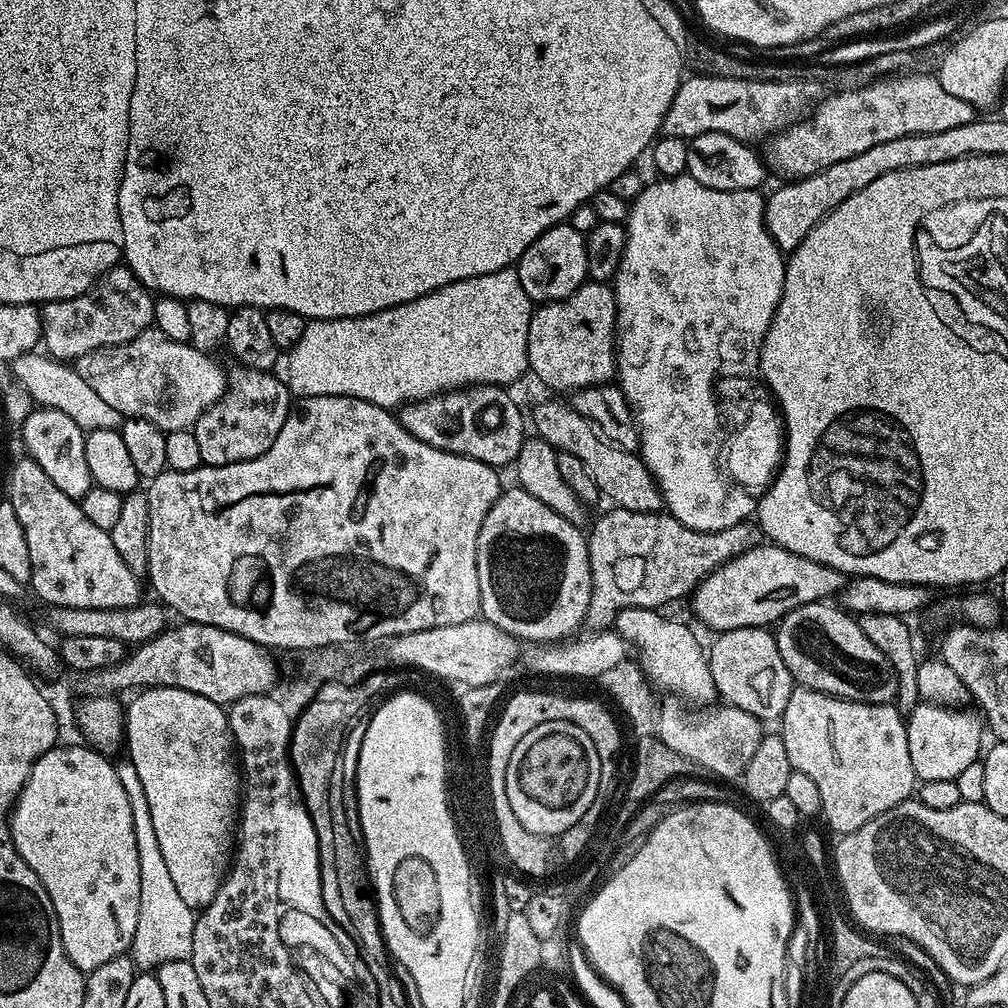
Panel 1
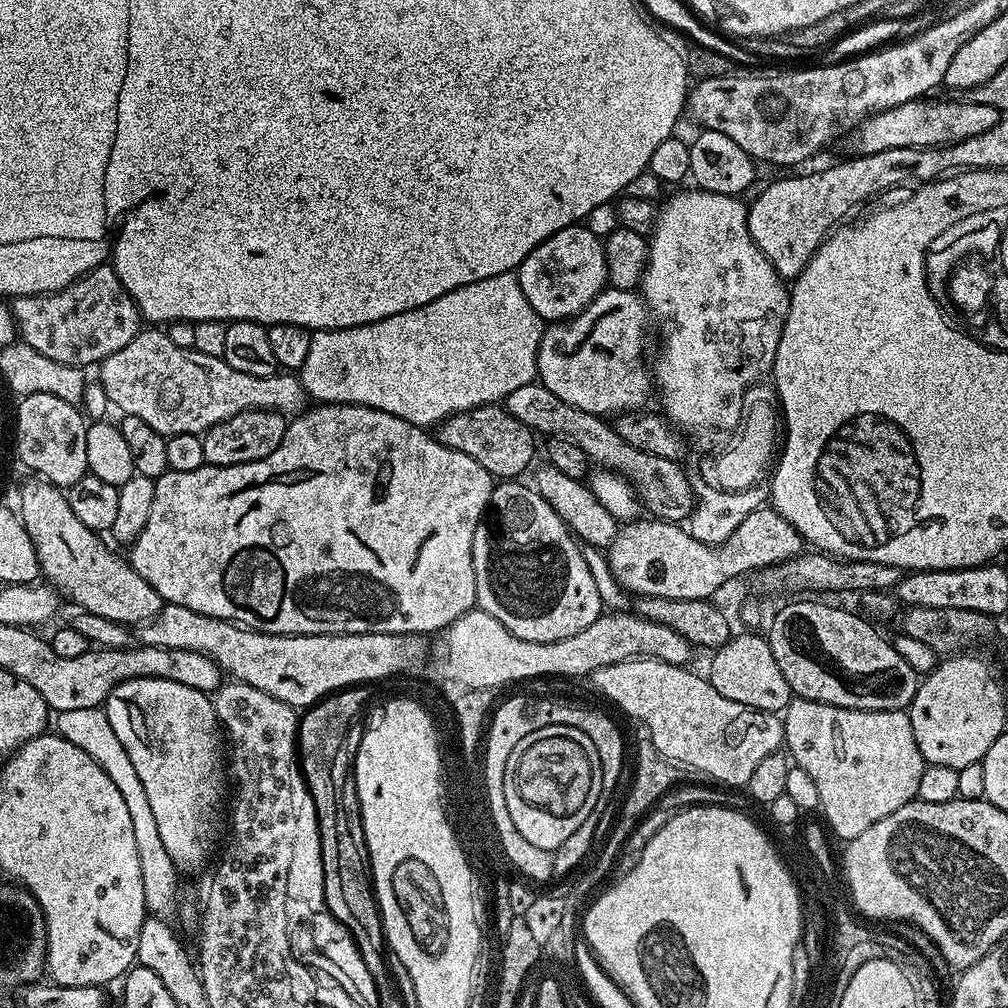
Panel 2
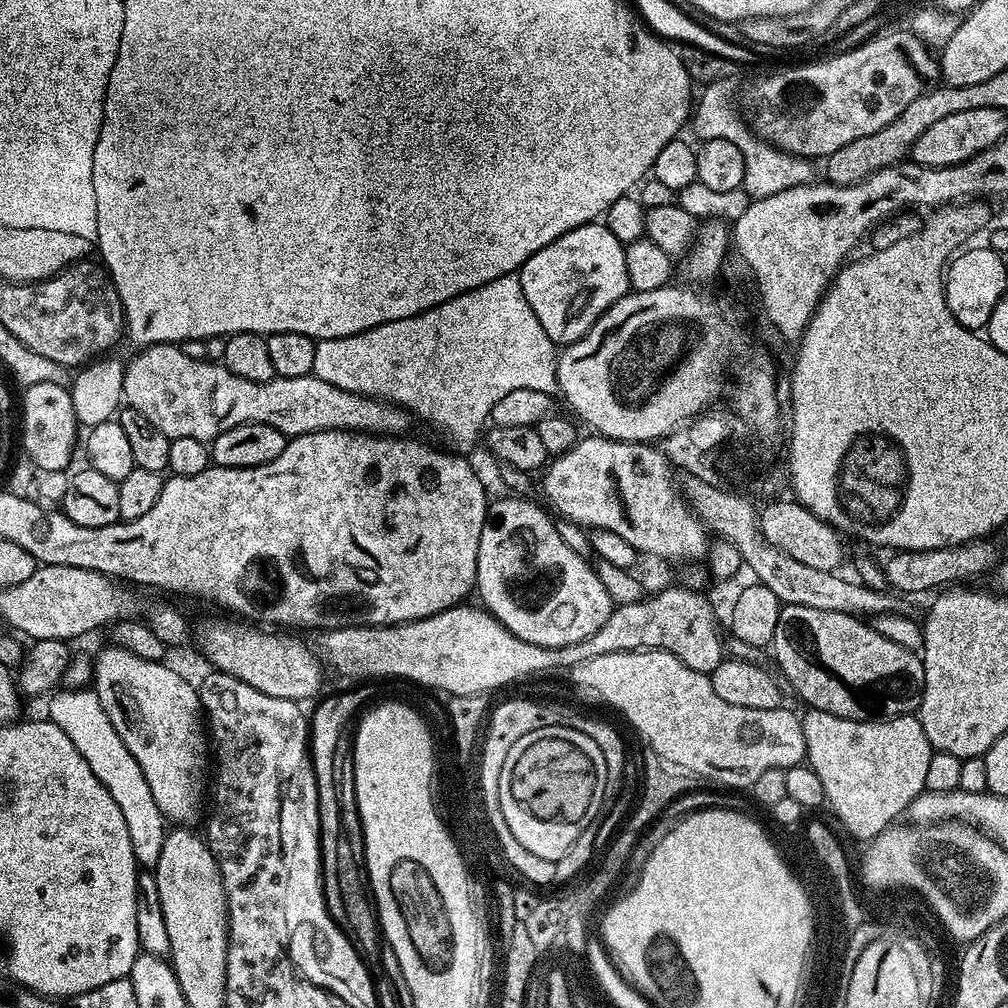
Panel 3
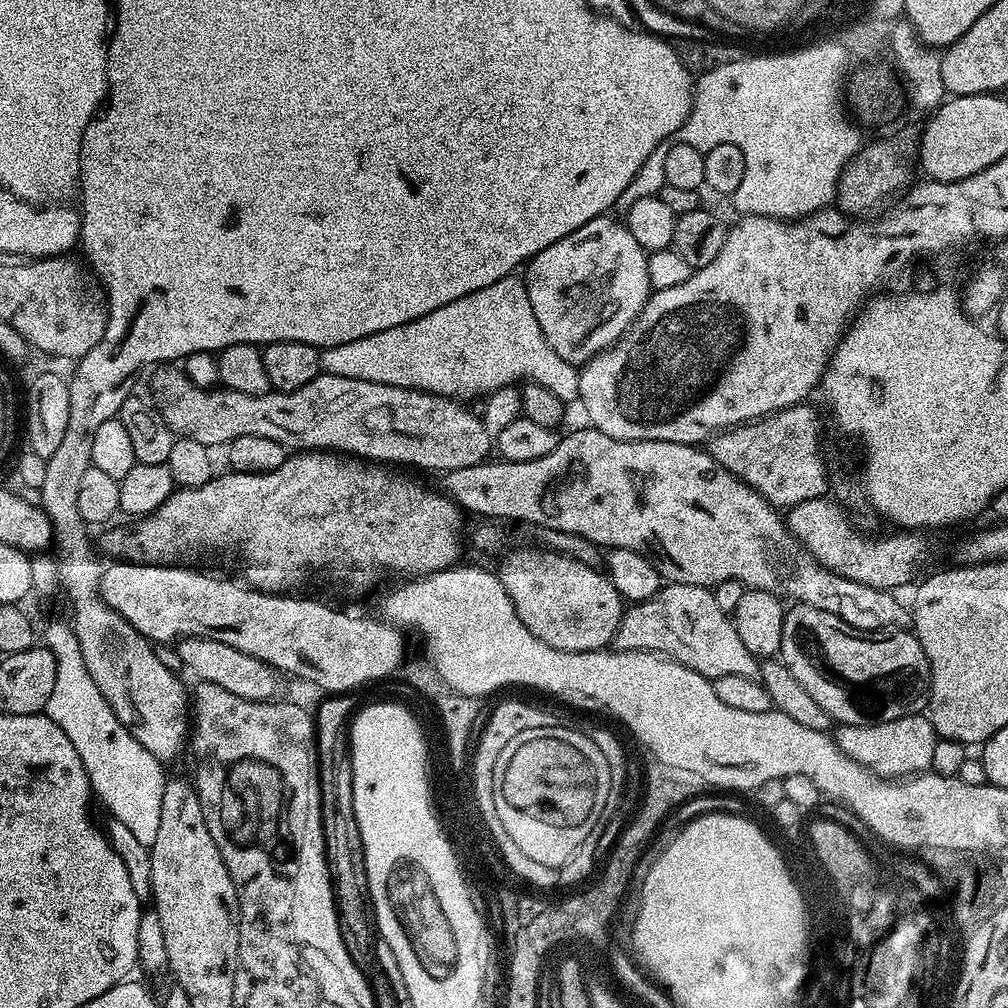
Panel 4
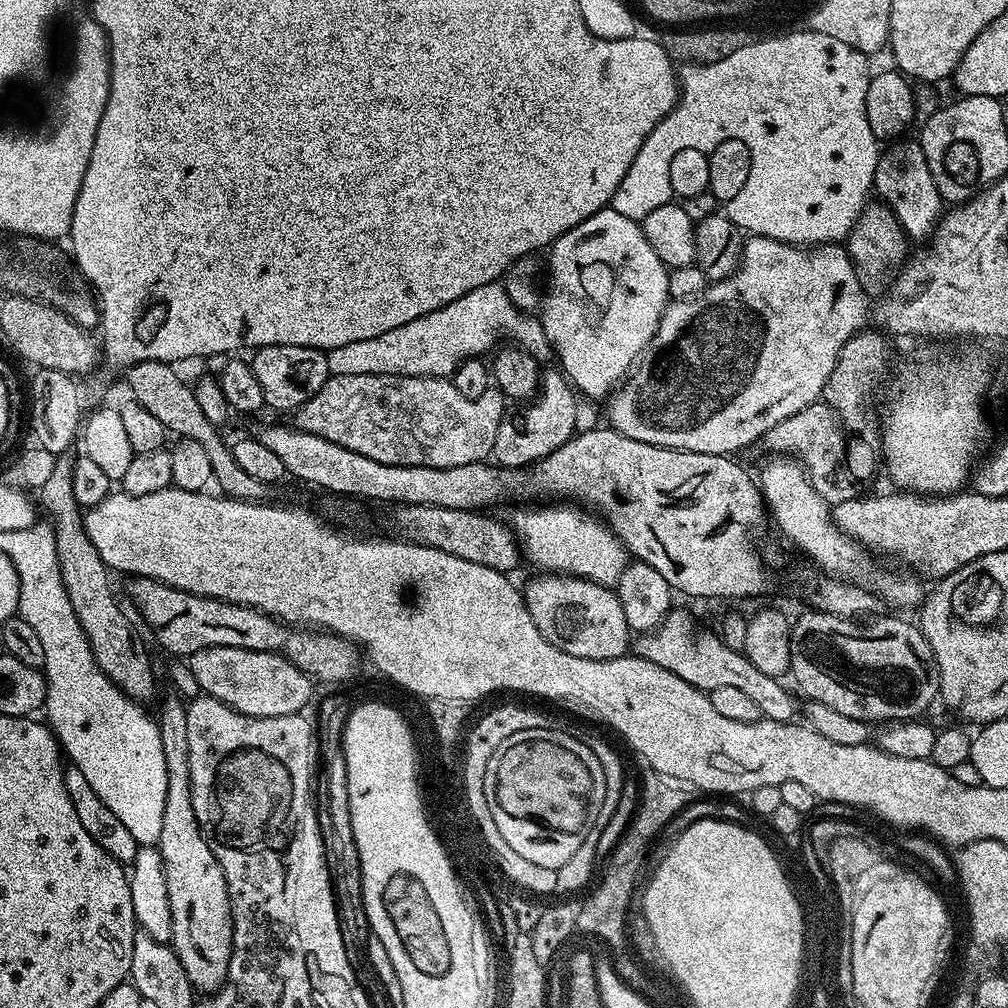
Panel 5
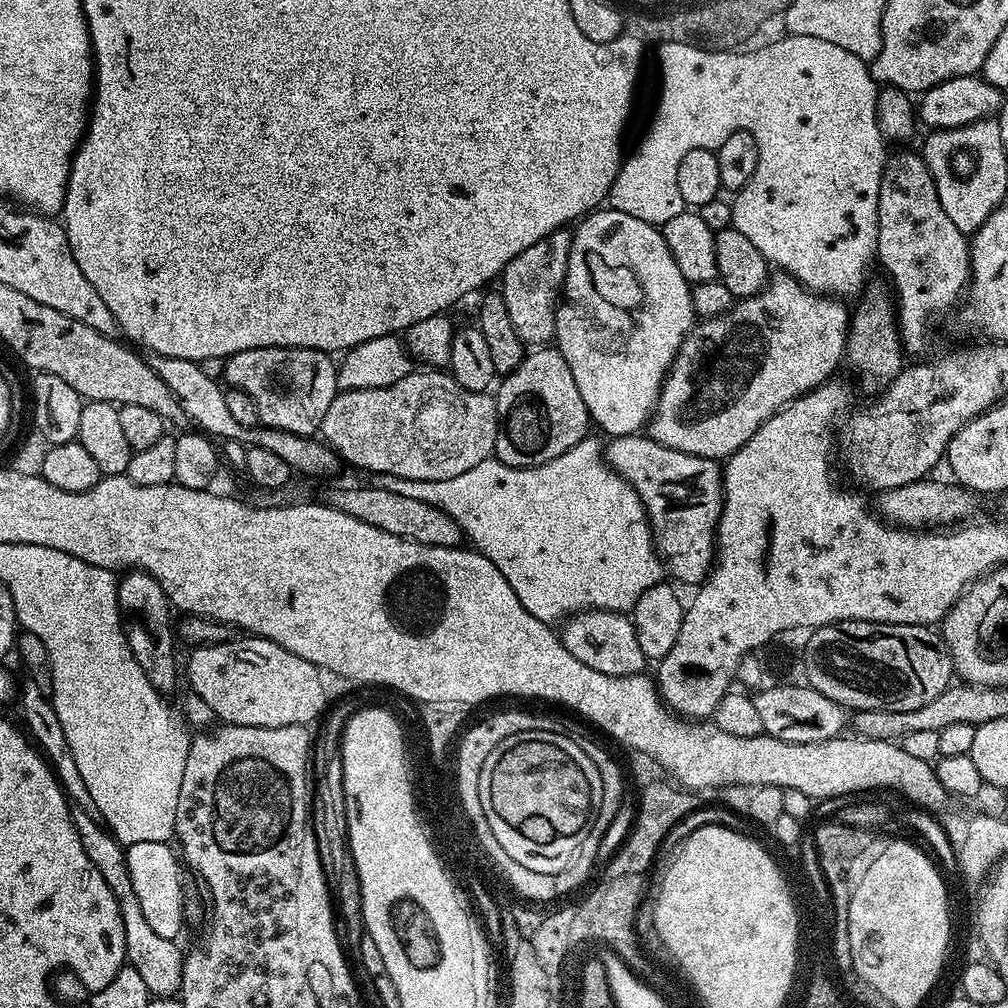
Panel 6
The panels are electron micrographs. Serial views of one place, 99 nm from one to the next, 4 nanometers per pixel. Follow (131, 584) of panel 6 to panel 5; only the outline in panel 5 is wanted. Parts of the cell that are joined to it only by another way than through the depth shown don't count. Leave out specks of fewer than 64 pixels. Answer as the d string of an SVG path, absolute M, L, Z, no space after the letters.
M173 698L160 708L158 723L162 738L162 754L166 754L166 810L162 812L162 834L159 850L166 874L166 895L170 898L172 923L171 948L195 991L212 992L227 981L232 957L232 907L226 878L214 850L206 842L194 812L190 790L190 746L186 735L186 704Z

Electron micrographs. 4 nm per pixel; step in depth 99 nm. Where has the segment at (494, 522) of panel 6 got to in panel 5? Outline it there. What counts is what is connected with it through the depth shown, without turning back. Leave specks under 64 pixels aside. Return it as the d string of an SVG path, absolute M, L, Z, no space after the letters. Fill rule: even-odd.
M564 502L553 504L556 504L553 508L524 506L521 512L514 513L512 520L510 519L510 527L516 533L523 559L529 560L536 570L544 574L580 576L583 580L589 580L595 584L616 585L624 573L625 566L630 563L630 553L622 541L615 536L603 519ZM568 520L577 520L582 527L589 528L596 536L590 537L588 541L576 540L576 532L568 528ZM575 559L584 560L584 568L576 564Z

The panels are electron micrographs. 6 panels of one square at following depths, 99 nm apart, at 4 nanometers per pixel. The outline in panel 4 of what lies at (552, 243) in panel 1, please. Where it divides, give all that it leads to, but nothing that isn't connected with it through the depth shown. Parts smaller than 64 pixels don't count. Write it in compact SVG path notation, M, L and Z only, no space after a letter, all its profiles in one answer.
M605 214L586 222L586 226L578 226L578 230L566 234L566 238L558 238L558 242L546 246L546 250L533 256L526 265L530 306L534 309L534 318L538 318L538 326L542 326L542 334L546 334L546 342L554 346L558 358L577 366L587 364L604 349L612 347L636 320L653 291L646 274L648 253L638 246L627 223L620 221L619 224L610 217Z

